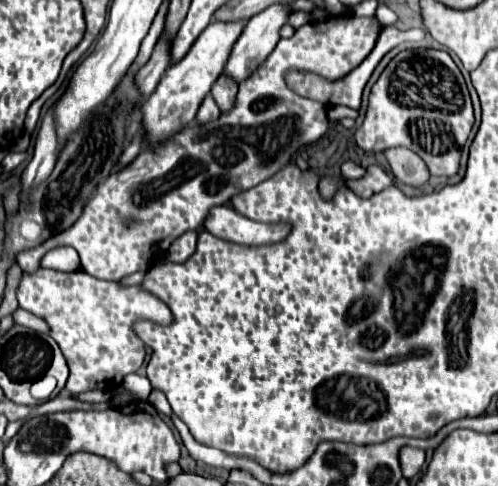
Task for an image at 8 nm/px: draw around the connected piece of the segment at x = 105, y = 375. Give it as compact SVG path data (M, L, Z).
M39 268L33 274L23 272L17 300L23 310L47 322L49 336L59 344L71 372L65 386L69 398L89 390L111 392L121 386L127 374L141 368L147 352L143 340L133 330L135 322L149 320L159 326L173 322L169 306L143 286L123 286L121 282L91 278L85 270L59 272Z

